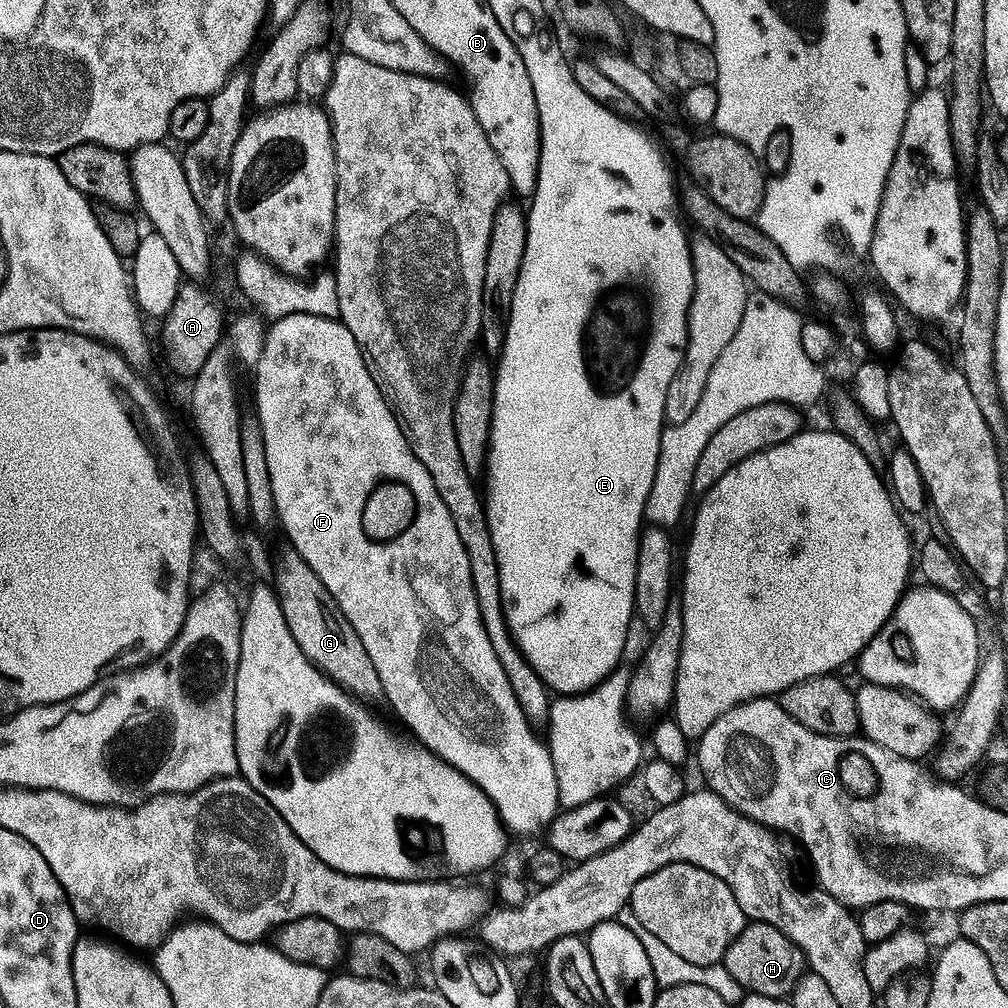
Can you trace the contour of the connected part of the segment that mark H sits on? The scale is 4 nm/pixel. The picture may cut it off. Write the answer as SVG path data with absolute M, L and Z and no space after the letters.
M761 920L745 923L738 938L734 938L734 942L730 942L730 946L724 951L722 963L724 969L730 974L730 978L734 978L734 982L743 986L745 993L754 996L787 997L791 993L792 987L798 982L798 978L803 976L806 971L806 961L800 947L794 942L790 942L790 938L786 938L786 934L782 934L782 930Z

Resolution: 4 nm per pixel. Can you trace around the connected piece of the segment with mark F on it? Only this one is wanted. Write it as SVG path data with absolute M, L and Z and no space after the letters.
M290 314L281 320L273 320L267 325L262 354L254 365L254 372L254 414L262 426L266 466L270 468L270 486L274 490L276 520L288 535L287 543L296 548L298 554L302 554L302 558L310 566L310 570L314 570L314 574L322 578L322 586L330 590L334 602L342 610L342 614L346 614L350 626L358 630L358 638L362 638L362 646L366 646L366 654L370 654L370 662L374 662L374 670L378 670L378 678L382 678L386 704L396 711L397 718L413 732L411 735L419 743L450 766L454 766L463 776L470 778L470 782L474 782L488 795L500 815L500 821L509 833L517 832L520 836L543 833L556 819L560 808L558 778L554 774L550 750L541 737L540 740L536 737L536 732L532 729L535 728L533 721L526 718L510 682L506 679L506 670L502 670L502 662L498 662L498 654L494 654L494 646L490 646L490 638L486 638L486 626L482 626L482 614L478 614L478 598L472 585L470 560L466 558L466 546L462 546L462 538L458 538L454 518L450 518L446 502L442 502L438 490L434 490L434 478L430 478L426 466L422 466L414 450L410 450L395 414L390 410L386 398L378 390L366 366L358 342L354 342L354 334L350 334L350 330L346 330L346 326L341 324L339 319L318 318L314 314Z

